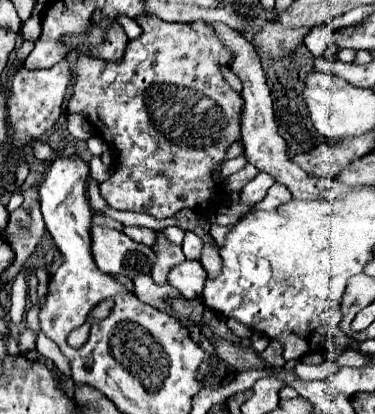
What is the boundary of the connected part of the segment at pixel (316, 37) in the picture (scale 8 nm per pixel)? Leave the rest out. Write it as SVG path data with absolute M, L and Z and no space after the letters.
M325 24L313 27L304 37L304 44L313 57L322 56L331 44L333 31Z

